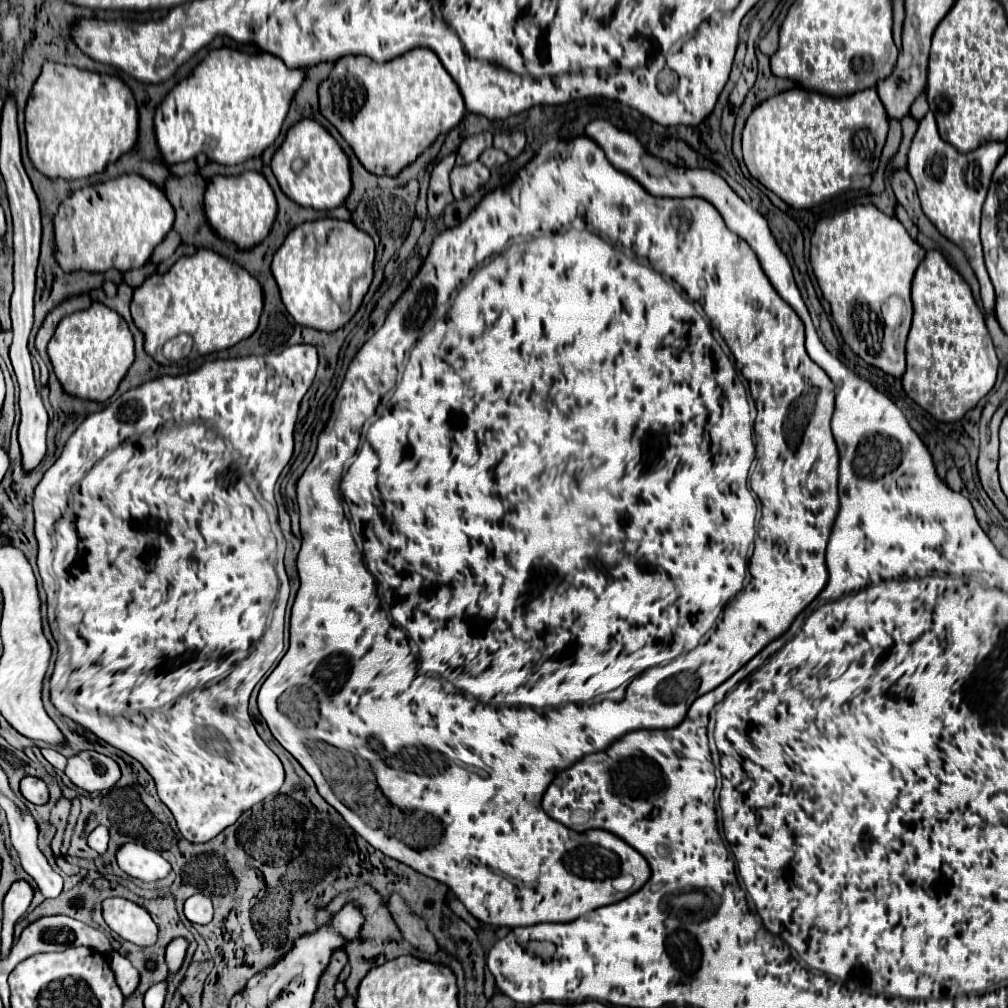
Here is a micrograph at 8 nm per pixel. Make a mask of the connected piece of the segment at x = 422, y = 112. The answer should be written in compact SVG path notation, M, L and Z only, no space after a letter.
M415 48L401 58L377 64L367 56L345 56L337 60L329 78L319 86L321 114L339 130L349 142L361 164L377 176L395 178L403 168L413 164L417 156L427 150L437 136L451 132L465 118L465 102L455 80L447 74L437 54L429 48Z

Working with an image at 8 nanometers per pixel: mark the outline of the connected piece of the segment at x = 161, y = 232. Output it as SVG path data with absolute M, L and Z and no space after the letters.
M125 174L77 190L63 200L55 216L57 262L61 262L65 270L89 270L99 274L109 268L117 268L119 272L141 268L149 262L155 246L173 230L173 224L175 210L165 190L139 174Z

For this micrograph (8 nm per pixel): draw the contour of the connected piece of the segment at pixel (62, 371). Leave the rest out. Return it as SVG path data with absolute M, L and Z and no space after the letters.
M93 302L87 310L63 318L47 350L65 392L95 402L105 402L115 394L135 358L133 336L125 318L101 302Z

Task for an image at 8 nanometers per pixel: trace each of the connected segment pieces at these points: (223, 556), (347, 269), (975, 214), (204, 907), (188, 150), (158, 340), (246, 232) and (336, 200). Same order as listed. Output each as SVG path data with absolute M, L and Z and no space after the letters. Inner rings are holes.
M299 344L299 346L289 346L285 348L283 352L279 354L267 354L265 356L247 356L247 358L231 358L231 360L211 360L211 362L205 362L199 370L195 372L189 372L189 374L181 374L181 376L161 376L161 378L155 378L155 380L149 380L137 388L131 388L127 390L125 394L121 394L113 404L109 404L105 410L101 412L95 412L91 416L87 416L79 428L73 432L73 436L69 440L79 440L77 444L73 442L67 442L61 456L55 460L55 464L43 474L43 478L34 490L33 496L33 510L35 517L35 536L38 541L38 554L37 554L37 566L39 574L42 579L43 588L45 588L45 594L47 596L47 618L51 627L51 631L55 642L57 643L57 660L55 660L55 668L53 668L53 674L51 674L51 704L67 718L71 718L73 722L77 722L79 726L83 726L85 730L89 730L91 734L95 734L97 738L105 740L107 744L115 746L117 750L125 752L127 756L135 758L139 764L145 766L145 770L149 772L149 776L153 778L155 782L155 788L157 788L157 794L159 794L159 800L171 810L171 814L175 816L177 820L177 826L179 826L179 832L183 834L183 838L187 838L189 842L209 842L211 838L215 838L217 834L221 834L225 830L225 826L231 826L237 822L237 818L245 812L245 810L251 810L255 804L263 802L267 796L271 794L277 794L279 788L283 786L283 778L285 778L285 772L283 772L283 764L281 760L277 758L277 754L261 740L261 736L257 734L255 726L253 726L253 720L247 712L247 704L249 704L249 696L255 688L255 684L271 670L271 666L275 664L275 660L279 658L279 654L283 652L284 648L284 621L287 602L290 596L290 579L285 574L284 566L284 555L286 552L286 541L283 538L283 534L278 523L278 507L274 496L274 488L279 478L279 474L283 472L283 468L287 466L287 462L291 460L293 456L293 448L295 448L295 424L297 424L297 414L299 414L299 406L301 406L301 400L303 396L307 394L313 378L315 378L315 372L317 372L317 350L315 346L311 344ZM161 418L207 418L209 424L205 420L199 420L199 422L185 422L185 424L177 424L177 422L165 422L165 426L157 426L157 430L145 430L145 432L139 432L137 430L137 424L139 420L161 420ZM217 422L217 428L219 428L219 434L211 434L211 424ZM221 680L221 686L213 686L213 690L205 690L205 694L185 694L185 692L193 692L193 690L199 690L199 688L207 688L211 686L213 682L219 682ZM181 694L185 694L185 698L181 698L181 702L177 702L177 706L173 708L161 708L161 706L167 706L167 704L173 704Z
M325 218L299 224L291 230L273 256L271 272L279 284L287 312L299 326L335 332L343 328L361 306L373 280L373 262L375 244L367 232L359 230L353 222Z
M927 112L925 118L919 122L919 130L911 142L909 166L907 166L909 174L915 180L925 216L937 226L937 230L945 238L955 242L969 258L969 264L975 270L975 276L981 284L983 306L989 312L995 306L995 292L983 262L980 239L981 206L985 202L985 194L989 190L993 170L1005 152L1007 152L1007 146L1003 142L987 142L969 154L959 154L953 146L941 140L937 132L935 116L933 112Z
M195 894L185 902L185 916L193 924L209 924L213 918L211 900L203 894Z
M221 48L221 50L211 50L209 56L193 70L193 74L185 80L181 80L169 94L167 98L161 102L157 114L155 114L155 134L157 134L157 144L161 148L161 154L165 158L167 164L177 164L177 162L185 162L185 160L191 160L195 158L197 154L207 154L209 160L213 162L219 162L219 164L225 164L225 166L233 166L233 164L241 164L249 158L257 158L261 156L281 134L281 126L287 118L287 112L289 112L289 106L291 106L291 100L293 96L297 94L297 90L301 88L301 84L305 82L307 78L307 70L305 68L287 68L287 64L275 56L275 54L269 54L269 52L257 52L257 54L248 54L231 48Z
M211 250L179 258L167 274L149 276L133 292L131 316L145 334L145 350L161 362L161 348L181 332L191 334L199 354L227 350L257 330L263 312L261 284L239 264Z
M243 172L239 176L215 176L205 190L205 214L213 230L241 248L253 248L267 238L277 218L275 194L259 172Z
M301 120L287 132L285 142L273 156L271 168L287 198L313 210L333 210L343 206L353 188L349 158L337 140L315 120Z

